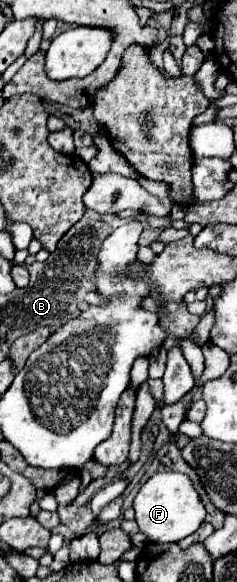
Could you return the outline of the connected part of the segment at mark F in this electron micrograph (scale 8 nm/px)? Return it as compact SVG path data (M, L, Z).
M168 471L168 473L156 473L152 475L138 491L134 499L136 509L136 521L140 531L156 543L172 543L180 541L188 535L192 535L206 519L204 503L200 501L198 491L194 489L192 481L184 473Z

